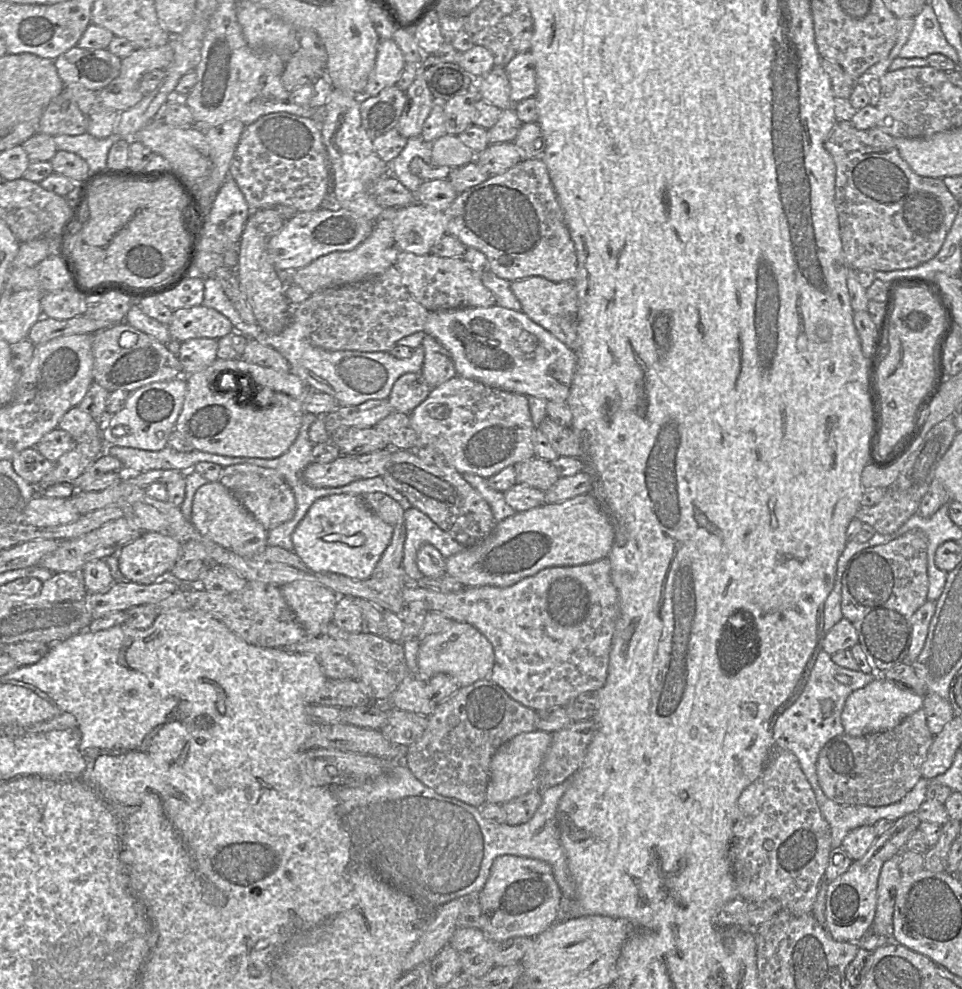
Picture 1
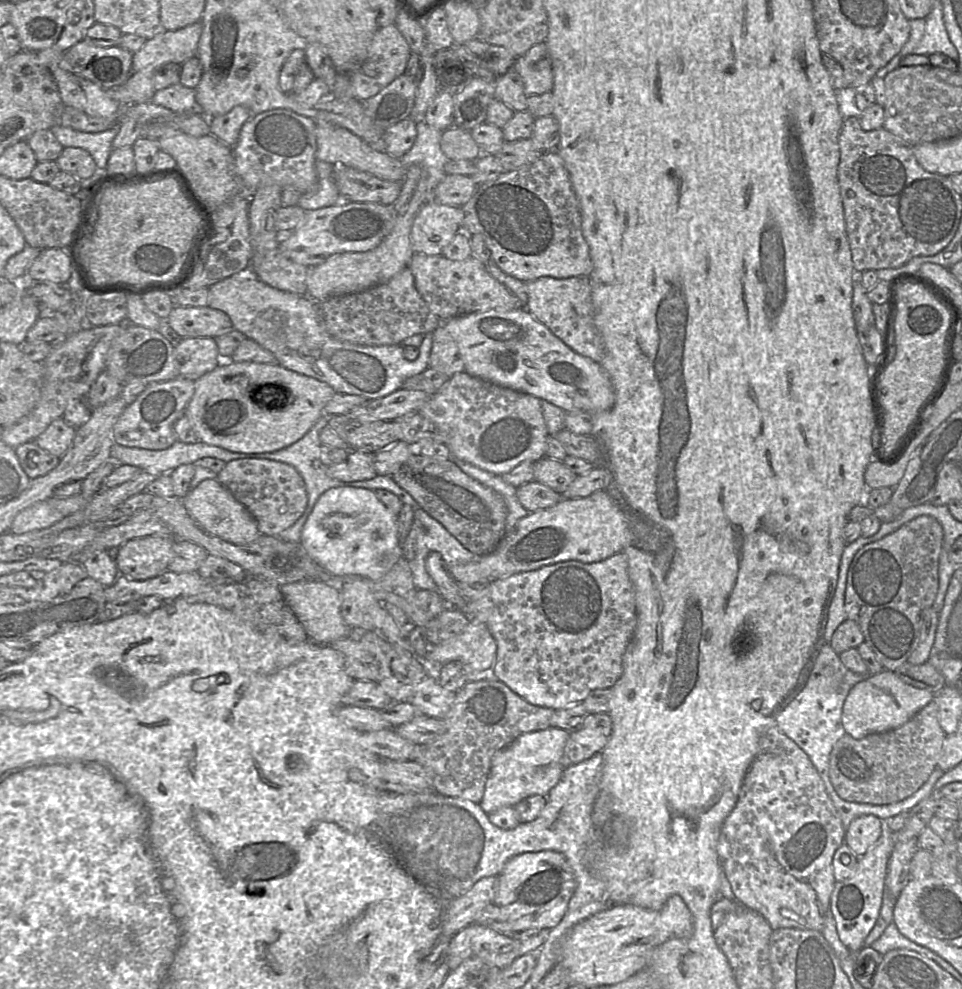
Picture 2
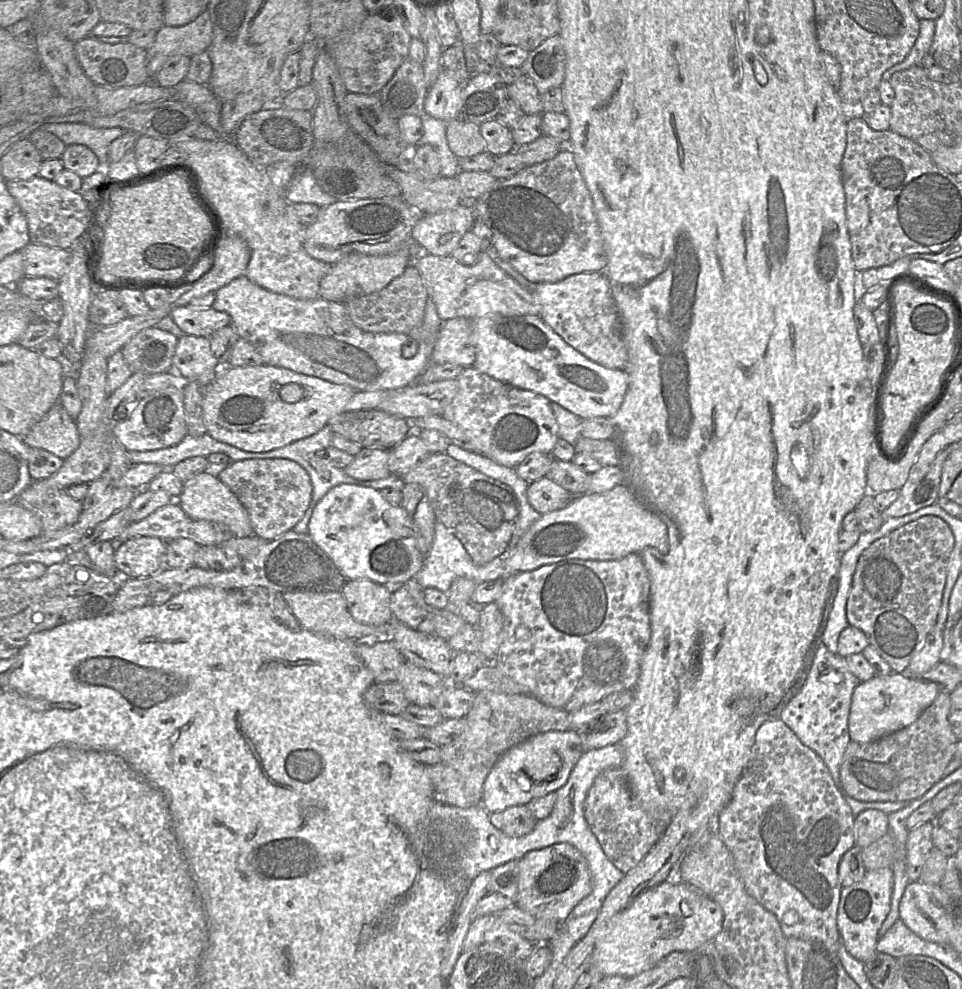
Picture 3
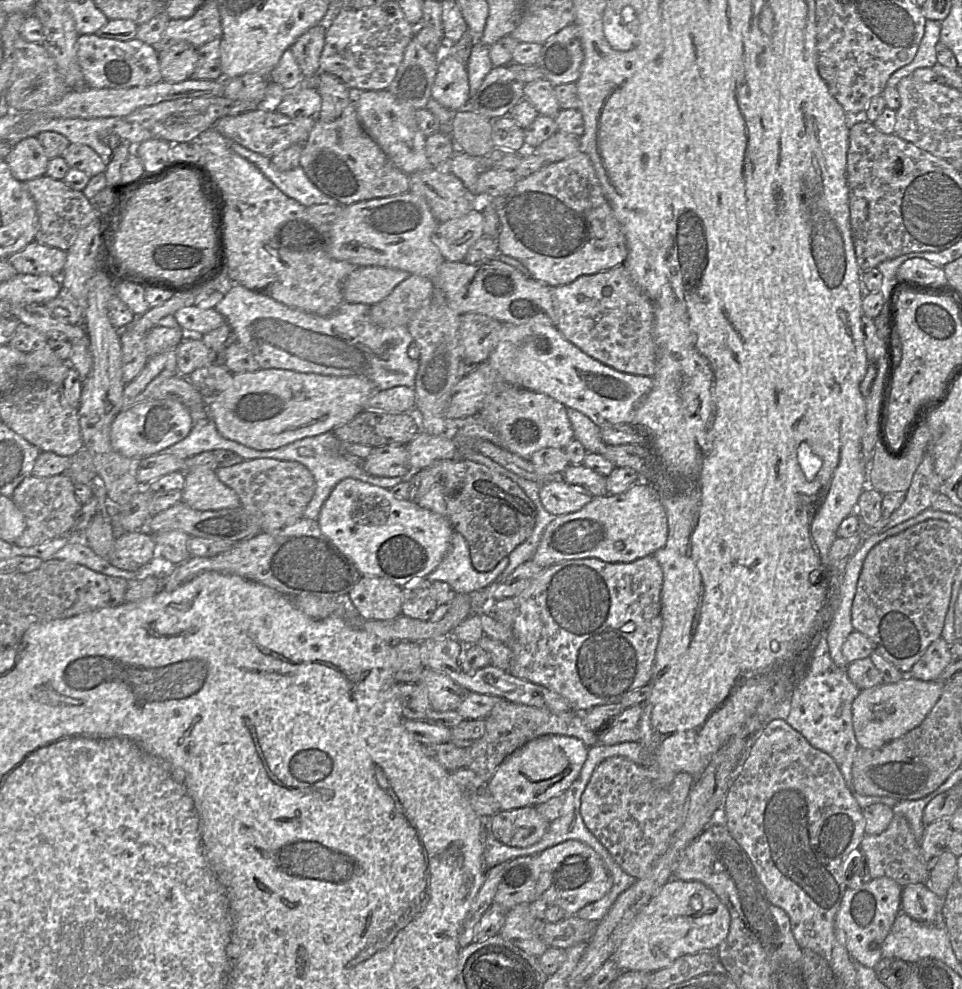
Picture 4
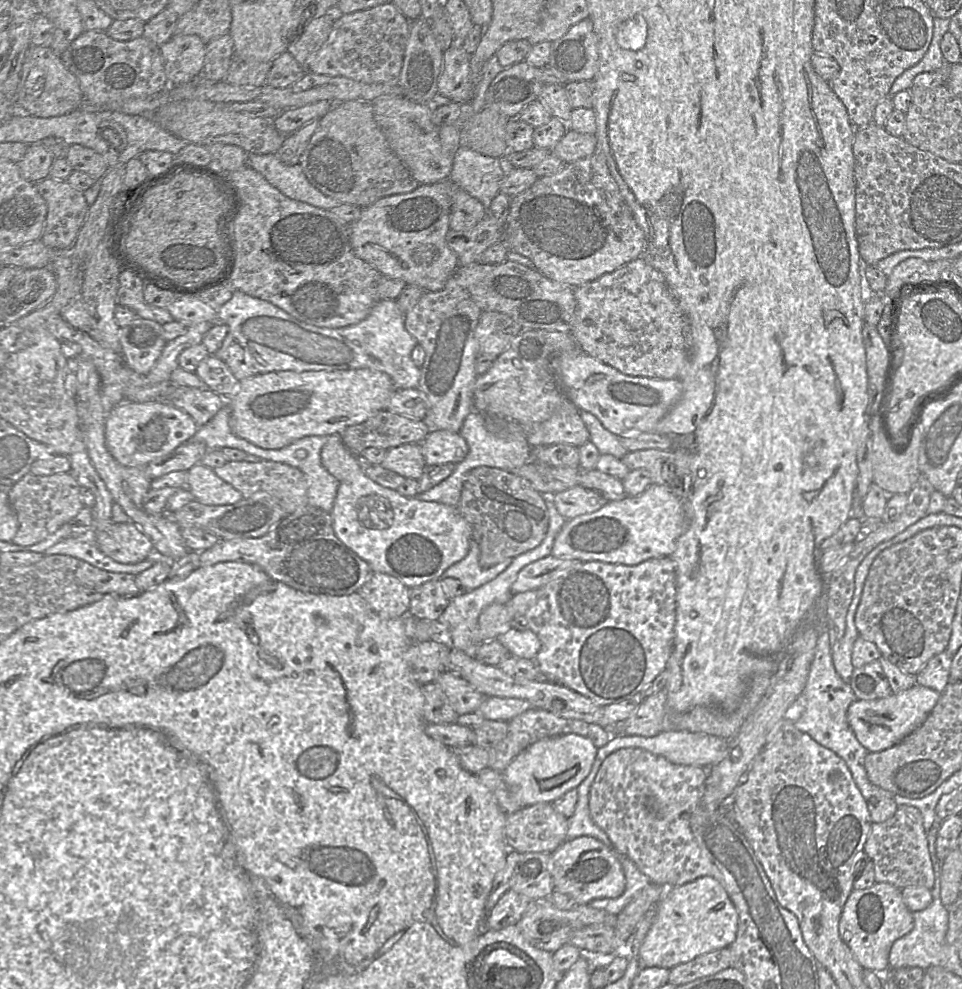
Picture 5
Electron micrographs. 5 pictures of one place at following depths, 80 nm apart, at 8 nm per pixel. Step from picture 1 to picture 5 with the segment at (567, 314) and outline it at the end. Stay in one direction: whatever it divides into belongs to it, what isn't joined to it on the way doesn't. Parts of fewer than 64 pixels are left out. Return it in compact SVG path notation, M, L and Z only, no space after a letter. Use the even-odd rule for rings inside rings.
M638 257L613 272L574 287L576 310L570 332L580 350L625 375L681 376L691 352L687 317L660 272Z

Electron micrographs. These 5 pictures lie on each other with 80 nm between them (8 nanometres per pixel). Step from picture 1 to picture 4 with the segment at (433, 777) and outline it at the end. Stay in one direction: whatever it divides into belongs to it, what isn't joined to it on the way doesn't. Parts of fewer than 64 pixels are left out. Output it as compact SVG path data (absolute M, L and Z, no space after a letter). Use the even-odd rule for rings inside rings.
M499 700L485 720L483 736L469 747L471 762L466 767L481 780L488 782L497 767L525 743L543 735L567 735L581 739L588 747L598 744L598 732L589 729L580 714L574 711L552 712L550 710Z

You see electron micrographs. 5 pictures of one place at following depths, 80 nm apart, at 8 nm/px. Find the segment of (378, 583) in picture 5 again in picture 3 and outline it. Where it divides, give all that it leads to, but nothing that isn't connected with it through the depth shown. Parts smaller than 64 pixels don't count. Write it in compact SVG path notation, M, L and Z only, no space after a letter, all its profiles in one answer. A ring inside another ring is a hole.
M359 578L347 580L341 591L356 621L379 626L394 618L390 608L391 587Z

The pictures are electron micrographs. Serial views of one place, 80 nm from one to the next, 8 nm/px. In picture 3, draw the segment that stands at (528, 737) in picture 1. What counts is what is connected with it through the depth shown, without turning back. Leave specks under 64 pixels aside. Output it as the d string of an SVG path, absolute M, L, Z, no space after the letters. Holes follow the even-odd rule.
M573 730L548 731L525 739L496 761L484 782L481 805L492 813L555 792L567 782L583 753L581 734Z

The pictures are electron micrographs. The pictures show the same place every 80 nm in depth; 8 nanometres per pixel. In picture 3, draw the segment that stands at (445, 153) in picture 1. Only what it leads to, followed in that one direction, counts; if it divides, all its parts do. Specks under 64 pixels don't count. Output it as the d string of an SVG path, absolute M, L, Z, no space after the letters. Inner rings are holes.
M453 119L447 122L446 139L451 152L458 158L472 157L487 150L480 125Z

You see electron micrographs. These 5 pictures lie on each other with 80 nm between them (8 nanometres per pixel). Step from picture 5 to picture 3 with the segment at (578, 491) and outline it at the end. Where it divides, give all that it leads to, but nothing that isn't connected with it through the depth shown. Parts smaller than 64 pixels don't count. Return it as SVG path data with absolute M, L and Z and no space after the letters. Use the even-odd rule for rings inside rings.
M547 477L530 482L526 496L531 507L541 515L566 507L574 497Z

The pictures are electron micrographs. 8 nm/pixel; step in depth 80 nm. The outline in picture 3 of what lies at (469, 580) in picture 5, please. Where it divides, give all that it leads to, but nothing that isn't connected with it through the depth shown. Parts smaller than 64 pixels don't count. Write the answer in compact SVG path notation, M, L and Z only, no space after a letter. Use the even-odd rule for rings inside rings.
M436 520L434 537L423 566L416 574L417 581L423 588L436 588L447 592L457 578L467 578L476 585L504 576L505 553L484 565L475 564L460 540L443 523Z

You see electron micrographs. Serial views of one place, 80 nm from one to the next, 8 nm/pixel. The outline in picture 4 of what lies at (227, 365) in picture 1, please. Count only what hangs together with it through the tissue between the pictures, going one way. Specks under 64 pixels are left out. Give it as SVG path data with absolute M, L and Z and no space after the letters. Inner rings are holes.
M258 369L234 374L232 385L228 389L212 395L207 412L224 438L255 450L275 450L303 438L333 431L351 421L366 410L367 401L377 391L377 387L362 376L337 377L284 369Z

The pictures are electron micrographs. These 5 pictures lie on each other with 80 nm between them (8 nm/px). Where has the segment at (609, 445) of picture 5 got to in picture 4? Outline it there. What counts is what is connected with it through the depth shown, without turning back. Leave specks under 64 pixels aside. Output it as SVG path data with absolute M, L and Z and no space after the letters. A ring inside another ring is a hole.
M568 407L567 415L573 428L574 440L579 441L587 452L602 455L607 444L602 440L600 427L578 410Z

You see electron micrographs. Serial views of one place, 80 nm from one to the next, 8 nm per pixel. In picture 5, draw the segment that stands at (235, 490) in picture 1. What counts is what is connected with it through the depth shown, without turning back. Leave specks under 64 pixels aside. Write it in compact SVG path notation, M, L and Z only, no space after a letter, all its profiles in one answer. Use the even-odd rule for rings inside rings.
M262 460L260 462L233 461L213 469L214 473L238 490L243 498L264 491L279 499L289 515L307 504L308 485L305 475L297 468L284 463Z

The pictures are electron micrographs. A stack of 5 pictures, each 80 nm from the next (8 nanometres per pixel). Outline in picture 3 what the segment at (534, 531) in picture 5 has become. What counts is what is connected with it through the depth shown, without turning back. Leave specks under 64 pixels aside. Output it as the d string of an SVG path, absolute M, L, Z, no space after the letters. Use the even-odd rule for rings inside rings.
M446 453L429 454L411 469L392 474L400 474L405 484L418 484L423 489L436 520L460 540L475 564L487 564L511 547L520 505L510 486Z

